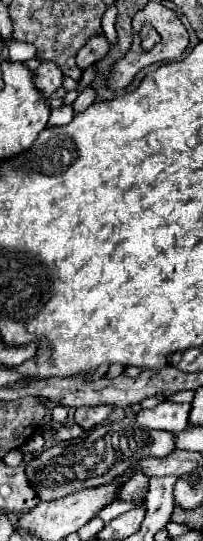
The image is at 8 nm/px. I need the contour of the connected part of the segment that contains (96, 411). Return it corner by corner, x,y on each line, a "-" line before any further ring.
99,405
99,407
81,407
75,411
75,423
83,429
93,429
99,423
103,423
109,413
113,411
113,405

